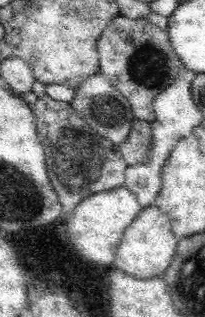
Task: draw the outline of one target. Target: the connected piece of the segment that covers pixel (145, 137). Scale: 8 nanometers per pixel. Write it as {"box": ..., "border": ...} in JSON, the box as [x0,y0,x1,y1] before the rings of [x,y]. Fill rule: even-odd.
{"box":[119,119,152,167],"border":[[[135,119],[128,140],[119,146],[128,167],[148,162],[152,154],[152,124]]]}

